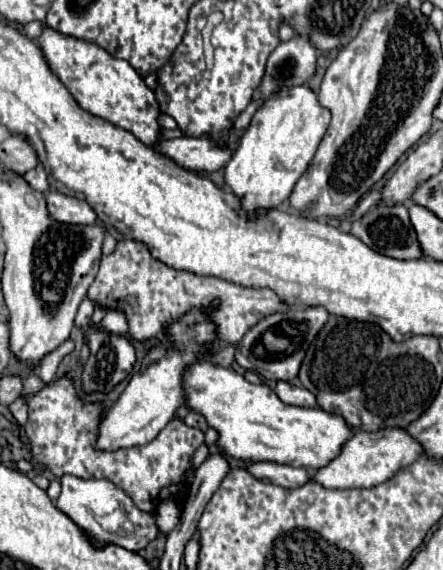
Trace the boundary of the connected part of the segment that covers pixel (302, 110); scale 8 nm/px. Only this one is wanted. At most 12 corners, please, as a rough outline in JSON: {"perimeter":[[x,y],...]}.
{"perimeter":[[306,84],[264,102],[224,168],[246,220],[288,200],[330,114]]}

